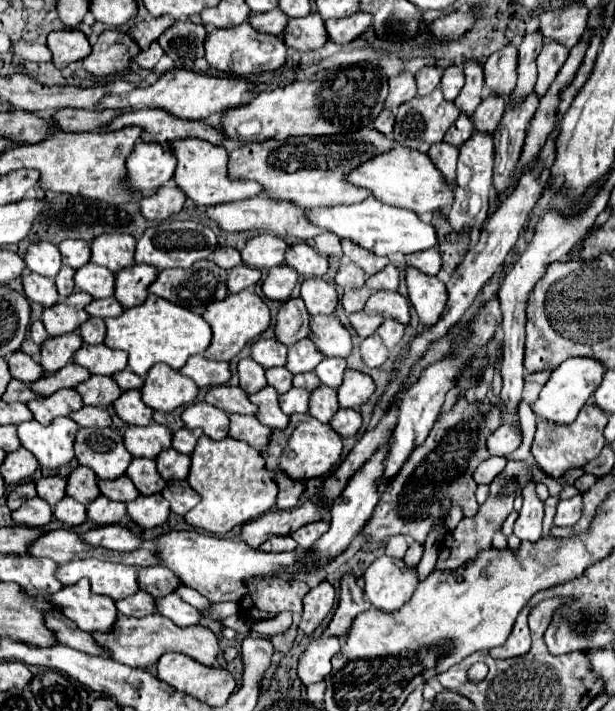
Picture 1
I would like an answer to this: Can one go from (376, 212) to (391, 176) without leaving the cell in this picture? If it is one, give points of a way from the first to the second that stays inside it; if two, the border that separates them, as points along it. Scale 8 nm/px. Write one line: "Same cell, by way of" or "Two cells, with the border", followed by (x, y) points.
Two cells, with the border (370, 196), (375, 197), (381, 203), (408, 209), (423, 217)

